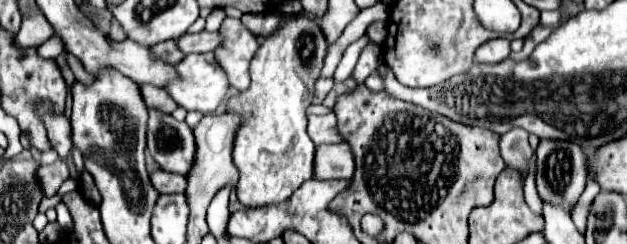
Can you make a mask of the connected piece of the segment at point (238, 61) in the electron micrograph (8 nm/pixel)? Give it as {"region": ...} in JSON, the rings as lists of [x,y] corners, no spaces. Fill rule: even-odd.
{"region":[[[230,17],[224,19],[220,31],[226,41],[214,51],[218,55],[218,63],[222,65],[222,69],[226,69],[230,85],[236,91],[246,91],[250,87],[250,61],[254,59],[258,49],[256,37],[242,25],[240,19]]]}

